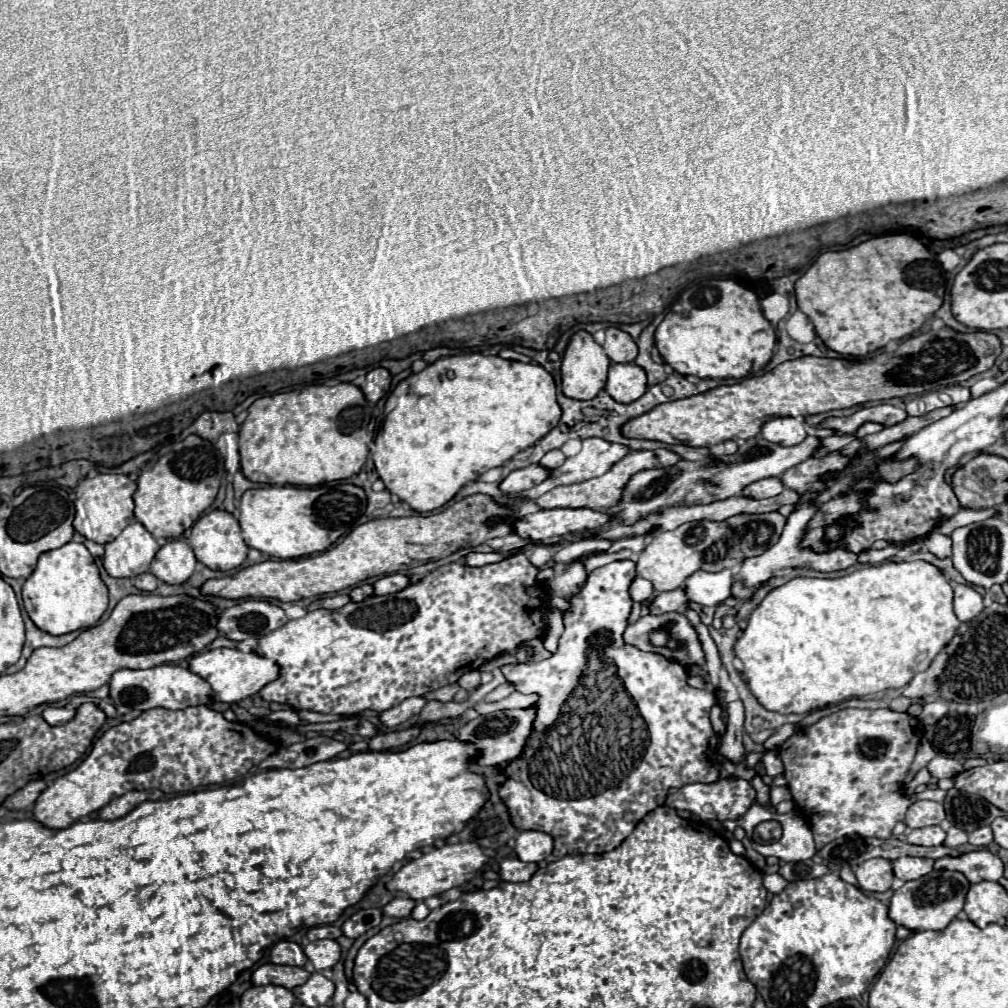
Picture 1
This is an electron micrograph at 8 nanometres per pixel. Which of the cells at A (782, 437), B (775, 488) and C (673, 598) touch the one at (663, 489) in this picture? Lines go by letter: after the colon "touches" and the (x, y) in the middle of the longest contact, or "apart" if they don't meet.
A: touches (783, 445)
B: touches (759, 479)
C: apart

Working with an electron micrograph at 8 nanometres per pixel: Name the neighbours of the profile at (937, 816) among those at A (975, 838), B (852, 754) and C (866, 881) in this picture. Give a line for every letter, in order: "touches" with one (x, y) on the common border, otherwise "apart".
A: apart
B: touches (907, 810)
C: apart

